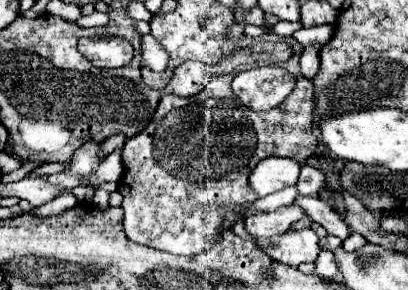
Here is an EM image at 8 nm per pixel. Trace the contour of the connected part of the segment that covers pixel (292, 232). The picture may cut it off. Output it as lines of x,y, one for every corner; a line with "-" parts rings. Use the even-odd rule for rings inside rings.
236,223
233,227
236,235
243,239
252,239
254,243
266,253
270,255
274,261
284,263
284,265
292,265
298,267
300,263
314,263
318,253
320,253
320,245
318,245
318,237
314,235
312,229
288,229
280,235
274,237
264,237
264,239
256,239
250,236
242,224

